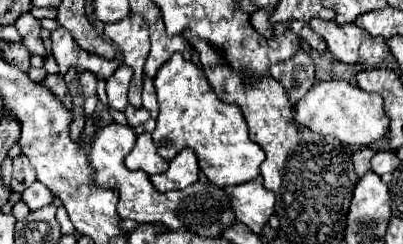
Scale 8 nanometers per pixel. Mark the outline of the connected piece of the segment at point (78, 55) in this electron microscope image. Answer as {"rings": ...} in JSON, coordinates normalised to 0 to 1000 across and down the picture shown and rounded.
{"rings":[[[136,119],[127,135],[132,160],[132,234],[146,258],[146,299],[161,307],[171,275],[191,275],[206,291],[231,291],[246,324],[266,324],[295,266],[290,250],[246,242],[241,225],[201,201],[166,119]]]}

